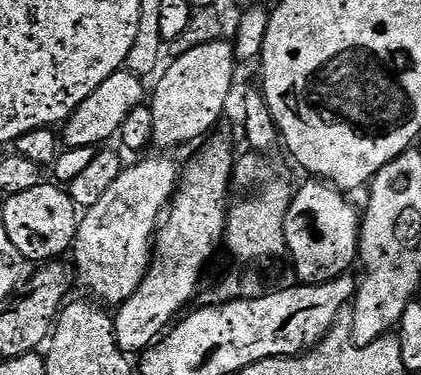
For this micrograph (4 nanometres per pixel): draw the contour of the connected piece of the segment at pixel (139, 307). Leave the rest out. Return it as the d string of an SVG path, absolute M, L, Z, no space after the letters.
M225 136L216 139L208 138L203 149L188 161L187 167L182 168L178 186L172 195L170 204L165 212L165 218L157 228L153 240L152 263L147 275L138 287L137 293L118 306L114 314L115 340L124 354L134 355L145 351L152 343L174 322L174 319L185 309L183 308L198 294L199 281L205 265L215 250L220 250L227 229L227 208L229 203L229 188L233 183L236 152L231 152L231 143Z

